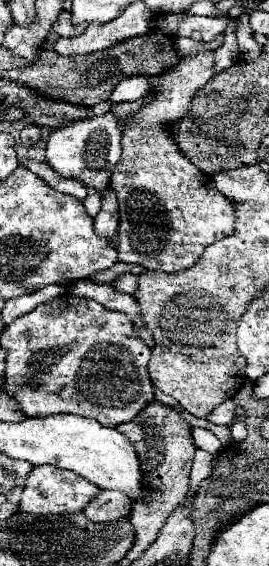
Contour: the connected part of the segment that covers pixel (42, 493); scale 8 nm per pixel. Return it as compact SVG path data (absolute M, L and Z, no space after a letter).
M32 467L28 479L24 481L24 501L20 503L22 513L34 515L60 515L60 513L74 513L82 511L92 497L96 497L100 489L82 475L72 471L60 471L56 467Z

